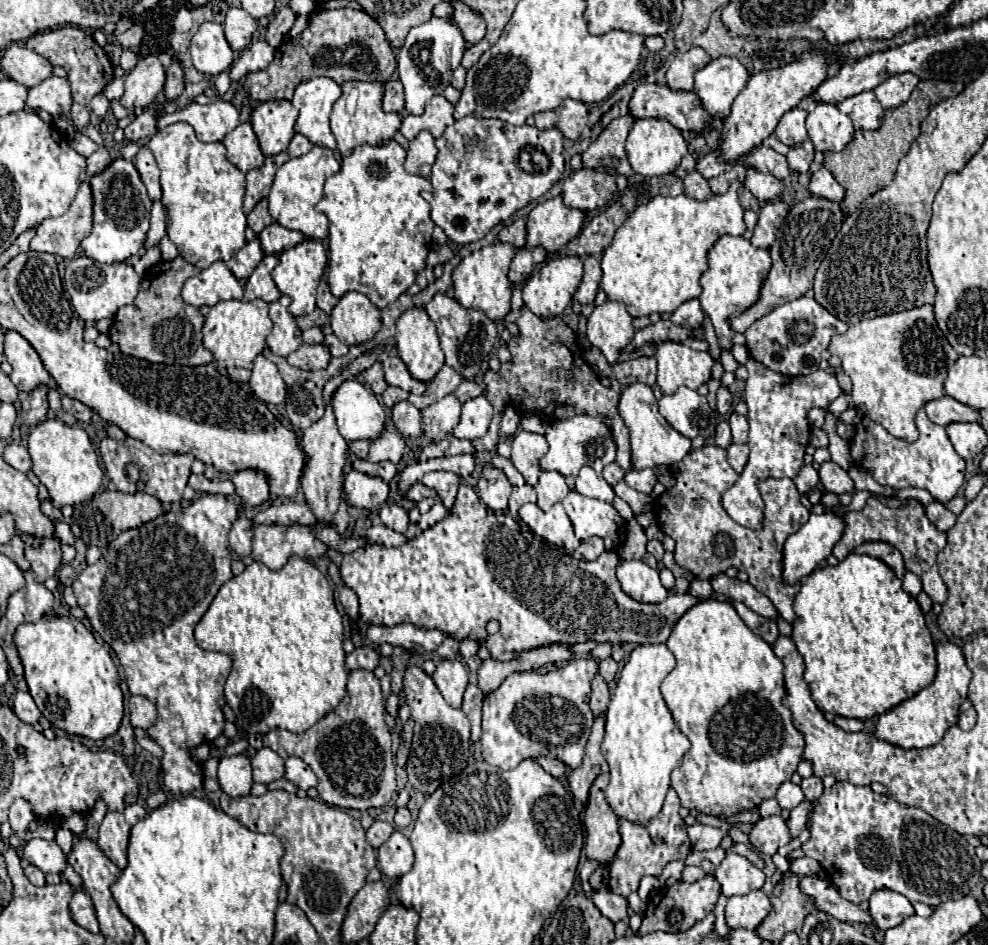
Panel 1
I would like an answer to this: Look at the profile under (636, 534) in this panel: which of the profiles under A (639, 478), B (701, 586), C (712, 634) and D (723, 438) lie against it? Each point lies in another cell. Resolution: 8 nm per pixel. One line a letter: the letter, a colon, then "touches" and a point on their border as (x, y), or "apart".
A: apart
B: apart
C: apart
D: apart

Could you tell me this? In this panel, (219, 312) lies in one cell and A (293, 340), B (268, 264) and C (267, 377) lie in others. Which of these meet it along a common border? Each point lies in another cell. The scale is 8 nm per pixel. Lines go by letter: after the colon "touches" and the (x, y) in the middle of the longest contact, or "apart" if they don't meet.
A: touches (272, 324)
B: touches (255, 298)
C: touches (254, 359)

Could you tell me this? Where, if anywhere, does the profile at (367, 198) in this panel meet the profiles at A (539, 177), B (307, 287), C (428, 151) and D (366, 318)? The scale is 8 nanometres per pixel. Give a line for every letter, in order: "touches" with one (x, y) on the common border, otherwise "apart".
A: touches (427, 200)
B: touches (328, 259)
C: touches (408, 171)
D: touches (365, 295)

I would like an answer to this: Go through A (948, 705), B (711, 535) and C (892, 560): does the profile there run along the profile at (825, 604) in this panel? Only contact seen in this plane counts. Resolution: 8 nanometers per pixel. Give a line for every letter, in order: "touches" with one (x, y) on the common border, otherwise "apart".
A: touches (919, 690)
B: touches (793, 602)
C: touches (881, 561)

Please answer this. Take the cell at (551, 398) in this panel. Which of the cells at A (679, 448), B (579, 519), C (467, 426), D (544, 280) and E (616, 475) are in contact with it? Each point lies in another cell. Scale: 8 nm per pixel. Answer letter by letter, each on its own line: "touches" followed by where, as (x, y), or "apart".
A: touches (627, 428)
B: apart
C: touches (491, 418)
D: touches (538, 315)
E: touches (619, 466)

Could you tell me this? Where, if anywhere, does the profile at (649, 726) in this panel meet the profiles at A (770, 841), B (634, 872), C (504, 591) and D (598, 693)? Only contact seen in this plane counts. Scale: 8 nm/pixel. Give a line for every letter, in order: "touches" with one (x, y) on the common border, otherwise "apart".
A: apart
B: touches (652, 817)
C: touches (649, 643)
D: touches (608, 701)

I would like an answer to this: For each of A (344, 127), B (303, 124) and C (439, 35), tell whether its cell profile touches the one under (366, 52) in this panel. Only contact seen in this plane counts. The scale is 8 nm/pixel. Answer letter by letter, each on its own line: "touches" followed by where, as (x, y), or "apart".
A: touches (362, 80)
B: touches (314, 77)
C: touches (395, 59)

